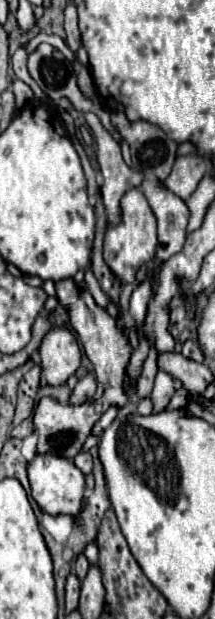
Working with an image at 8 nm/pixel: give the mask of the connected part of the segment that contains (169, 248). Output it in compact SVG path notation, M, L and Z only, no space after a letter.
M155 178L143 182L143 194L157 218L159 246L153 264L161 264L183 248L187 236L185 228L189 220L189 208L179 196L165 190Z

